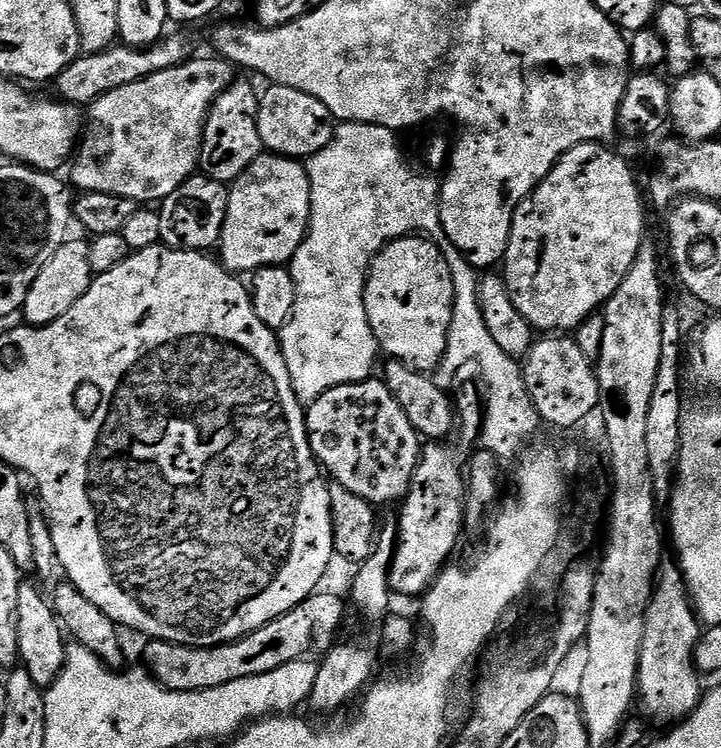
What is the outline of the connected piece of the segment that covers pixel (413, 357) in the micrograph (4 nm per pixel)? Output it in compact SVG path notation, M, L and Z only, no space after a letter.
M420 234L404 236L401 240L391 240L380 251L368 267L368 281L364 287L364 305L370 330L374 334L379 351L385 357L400 360L419 372L431 373L432 368L440 368L446 350L448 335L452 325L452 310L456 306L456 287L450 266L442 250L434 240Z

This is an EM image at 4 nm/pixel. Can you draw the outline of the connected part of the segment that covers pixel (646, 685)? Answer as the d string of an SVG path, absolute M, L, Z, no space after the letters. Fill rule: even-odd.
M665 559L656 575L656 588L646 610L646 630L642 638L640 673L638 685L638 704L644 707L643 715L649 721L675 725L688 719L702 699L700 692L701 673L698 671L695 655L696 644L702 635L702 624L698 619L684 583L684 573L675 559Z

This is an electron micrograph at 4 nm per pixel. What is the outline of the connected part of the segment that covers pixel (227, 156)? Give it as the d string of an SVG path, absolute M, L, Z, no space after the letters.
M240 78L233 79L226 91L217 96L204 124L204 141L200 147L199 167L203 175L228 186L242 175L262 154L258 134L258 88Z

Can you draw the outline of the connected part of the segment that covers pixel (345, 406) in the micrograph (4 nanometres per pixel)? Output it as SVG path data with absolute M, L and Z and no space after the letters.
M383 379L356 380L353 384L336 382L332 389L326 390L307 405L306 423L313 456L322 465L323 471L329 477L332 475L331 479L335 483L350 490L350 494L358 494L358 498L373 506L392 503L395 505L407 496L410 482L414 478L414 470L420 461L422 437L414 430L414 426L410 426L406 410L398 406L394 394L390 394Z

